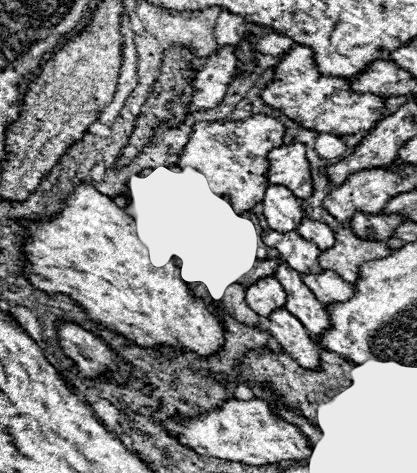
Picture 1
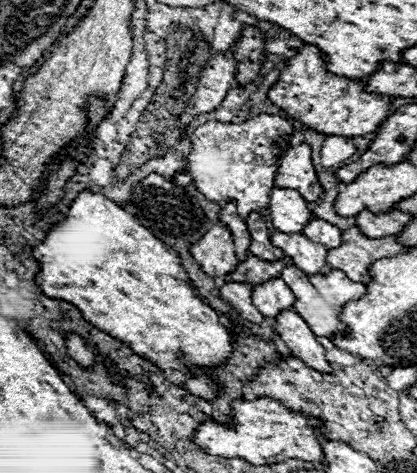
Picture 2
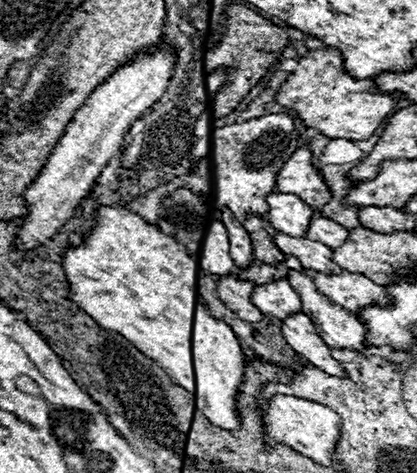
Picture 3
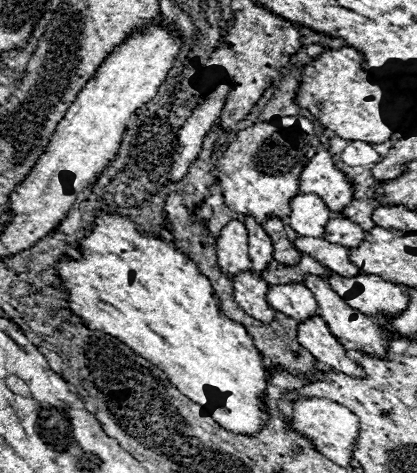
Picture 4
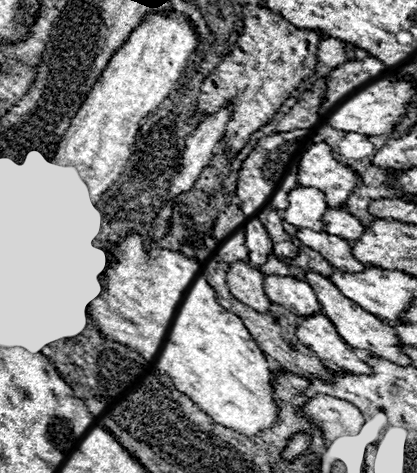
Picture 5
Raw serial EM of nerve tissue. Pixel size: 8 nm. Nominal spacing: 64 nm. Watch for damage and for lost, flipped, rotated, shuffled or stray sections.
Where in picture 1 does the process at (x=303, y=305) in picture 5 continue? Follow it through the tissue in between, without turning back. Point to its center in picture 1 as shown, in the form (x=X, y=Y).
(x=268, y=294)

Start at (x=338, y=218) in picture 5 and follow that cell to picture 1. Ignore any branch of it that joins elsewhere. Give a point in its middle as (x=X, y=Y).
(x=315, y=232)

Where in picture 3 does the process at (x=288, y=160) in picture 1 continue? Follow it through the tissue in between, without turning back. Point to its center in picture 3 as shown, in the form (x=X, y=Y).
(x=299, y=177)

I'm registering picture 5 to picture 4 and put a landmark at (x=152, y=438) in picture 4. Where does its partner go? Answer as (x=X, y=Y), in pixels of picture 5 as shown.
(x=142, y=429)

